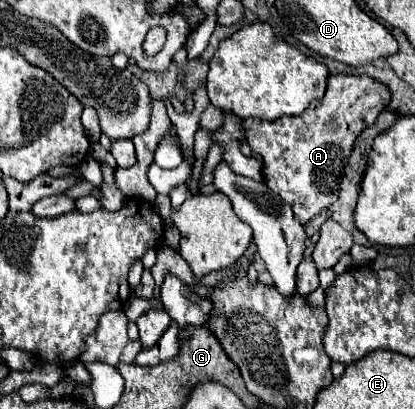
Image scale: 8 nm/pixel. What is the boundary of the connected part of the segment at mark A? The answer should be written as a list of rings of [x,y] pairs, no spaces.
[[[333,75],[321,101],[313,101],[297,117],[277,121],[245,119],[247,143],[263,159],[263,181],[291,205],[295,219],[305,225],[315,213],[337,201],[341,173],[349,161],[353,141],[389,105],[389,89],[369,75]]]

